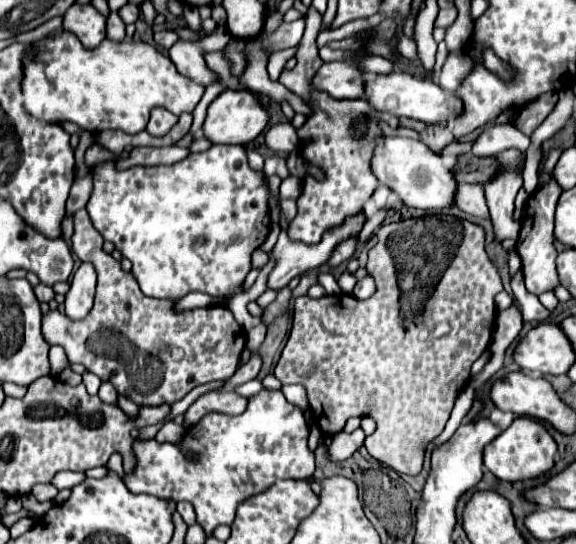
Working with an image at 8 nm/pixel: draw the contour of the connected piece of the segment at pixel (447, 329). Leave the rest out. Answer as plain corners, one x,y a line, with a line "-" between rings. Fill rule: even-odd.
444,213
424,215
424,217
418,217
418,219
406,219
406,221
382,225
376,231
376,237
378,237
378,243
368,251
368,271
374,275
378,291
370,299
366,299
366,301
350,299
348,295
340,295
338,301
336,301
334,295
326,295
322,299
312,299
308,295
298,297
296,299
296,307
294,307
292,331
290,331
290,337
286,341
284,351
280,355
280,361
278,361
276,369
274,369
274,375
282,383
302,383
306,387
310,409
314,413
314,421
318,423
318,427
322,429
324,435
334,435
334,433
342,431
346,419
350,419
350,417
374,417
376,423
378,423
378,429
370,435
368,453
376,461
396,469
398,473
418,475
420,469
422,469
422,447
444,431
444,425
450,419
450,413
452,413
452,407
456,403
456,397
462,393
462,389
470,381
472,363
476,359
480,359
482,353
490,347
492,331
496,327
496,317
498,317
498,309
496,309
494,297
504,287
502,287
502,279
500,279
498,269
494,267
494,263
490,261
490,257
484,251
484,231
482,231
482,227
478,227
478,225
466,221
466,219
458,219
454,215
446,215
444,217
-
442,239
462,239
458,249
456,249
456,253
454,253
454,257
452,257
452,261
450,261
450,265
444,269
444,273
442,273

